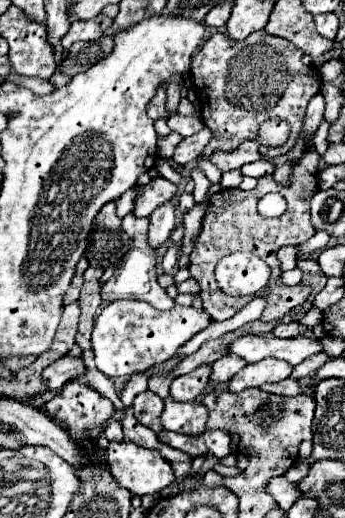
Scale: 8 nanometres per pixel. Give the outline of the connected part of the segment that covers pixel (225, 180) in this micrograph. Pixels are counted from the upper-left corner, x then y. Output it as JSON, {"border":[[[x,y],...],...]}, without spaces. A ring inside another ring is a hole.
{"border":[[[240,168],[238,170],[230,170],[230,172],[224,172],[222,174],[222,188],[226,190],[226,188],[238,188],[240,186],[240,182],[242,182],[242,172],[240,172]]]}

